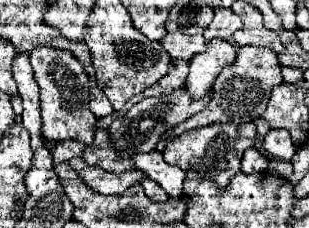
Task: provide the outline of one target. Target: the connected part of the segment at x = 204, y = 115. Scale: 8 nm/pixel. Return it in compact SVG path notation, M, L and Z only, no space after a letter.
M252 45L240 47L238 53L236 53L234 63L226 65L220 71L218 79L214 81L210 105L204 111L190 117L188 121L180 123L178 127L166 131L166 135L162 135L162 141L158 141L156 149L164 151L170 137L178 137L178 135L182 135L184 131L190 131L190 129L206 127L206 125L212 125L212 123L236 123L236 125L240 125L240 123L254 121L256 117L262 117L262 113L266 111L266 105L268 105L268 97L270 97L272 87L282 83L280 67L282 65L278 63L278 57L276 57L274 51L262 49L262 47L252 47Z

